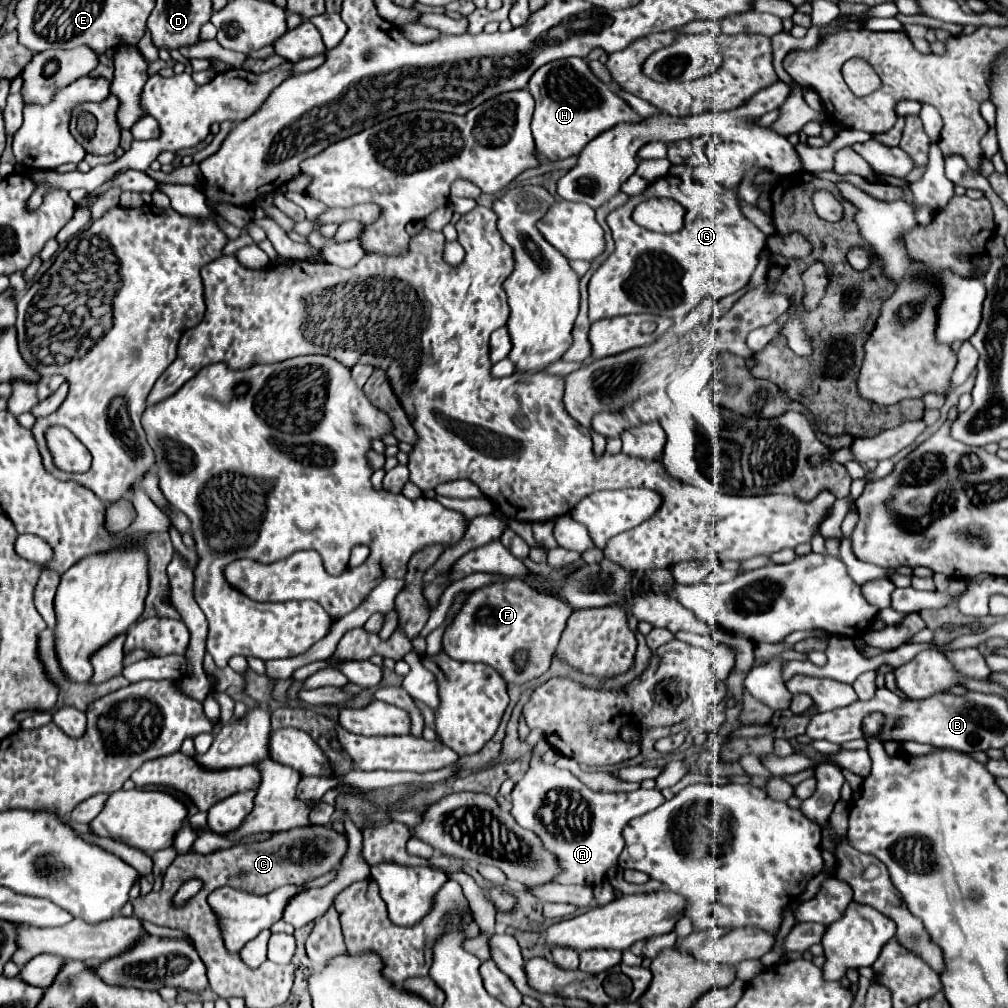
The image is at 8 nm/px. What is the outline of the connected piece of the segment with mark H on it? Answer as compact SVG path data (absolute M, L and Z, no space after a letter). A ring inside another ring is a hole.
M563 58L541 66L529 80L527 90L535 100L535 114L531 122L535 150L545 160L565 160L577 156L587 142L619 122L643 120L633 108L611 92L581 58Z

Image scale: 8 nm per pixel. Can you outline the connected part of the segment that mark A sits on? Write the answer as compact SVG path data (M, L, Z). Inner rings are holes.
M539 758L531 760L531 768L515 784L515 788L511 792L511 800L513 800L511 814L515 816L517 824L527 828L527 830L533 830L543 840L545 848L549 848L551 852L555 852L559 856L561 866L563 866L563 874L559 876L559 884L587 884L587 886L603 882L605 872L617 864L617 858L625 846L623 836L621 836L621 830L625 828L625 824L629 820L633 820L635 816L643 816L665 802L663 794L655 788L653 790L639 788L639 790L629 792L629 794L593 792L577 776L573 776L569 770L559 770L553 764L543 764Z

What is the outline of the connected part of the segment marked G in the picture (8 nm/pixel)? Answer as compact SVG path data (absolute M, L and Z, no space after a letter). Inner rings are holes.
M663 176L649 184L641 196L631 196L607 216L607 224L615 240L615 250L589 280L591 322L639 312L683 318L705 296L717 302L741 290L749 282L757 266L757 256L765 246L765 234L743 216L737 194L731 190L715 192L715 186L685 182L677 176ZM653 196L673 198L687 210L685 226L679 232L659 234L631 220L635 204Z

